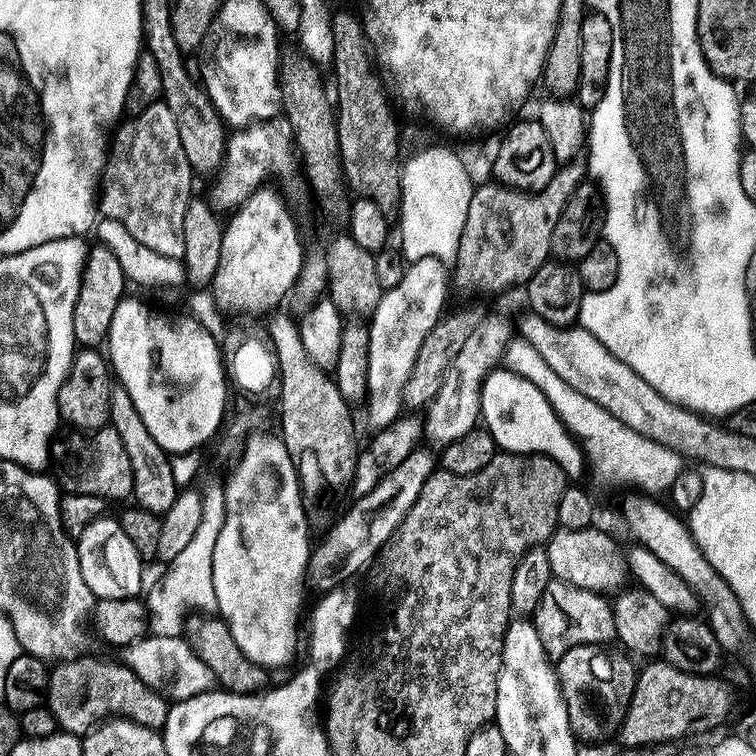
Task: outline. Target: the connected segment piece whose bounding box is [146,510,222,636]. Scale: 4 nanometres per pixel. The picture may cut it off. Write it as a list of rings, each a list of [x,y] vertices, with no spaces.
[[[205,511],[194,538],[187,543],[186,548],[178,554],[173,563],[169,563],[164,568],[164,577],[149,590],[148,600],[146,599],[146,616],[155,635],[180,636],[184,630],[184,618],[189,610],[197,610],[202,614],[212,614],[217,611],[212,559],[221,523],[221,513]]]

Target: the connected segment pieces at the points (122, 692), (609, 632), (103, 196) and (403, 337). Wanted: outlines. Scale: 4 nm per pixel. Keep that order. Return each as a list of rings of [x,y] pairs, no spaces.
[[[80,654],[57,663],[51,669],[46,708],[52,711],[53,718],[60,723],[57,725],[63,731],[87,734],[97,724],[117,714],[147,728],[163,729],[168,717],[169,701],[148,686],[131,666],[117,660],[99,660],[96,656]]]
[[[552,579],[534,613],[534,623],[549,658],[559,658],[574,646],[604,646],[615,637],[614,614],[607,595],[591,592],[558,579]]]
[[[163,102],[148,104],[137,116],[130,116],[115,129],[110,140],[110,151],[98,189],[99,211],[109,220],[122,222],[122,226],[142,242],[142,246],[150,246],[150,250],[158,250],[158,254],[166,254],[166,258],[183,260],[184,219],[188,204],[194,198],[194,173],[186,158],[186,150],[182,150],[182,138],[178,138],[178,122],[174,122],[170,106]]]
[[[439,260],[415,261],[398,286],[381,295],[371,313],[368,388],[363,407],[369,426],[375,430],[388,429],[405,411],[404,388],[415,369],[418,352],[422,350],[422,342],[426,342],[426,334],[434,330],[445,311],[444,295],[448,292],[448,284],[444,281],[444,268]]]

